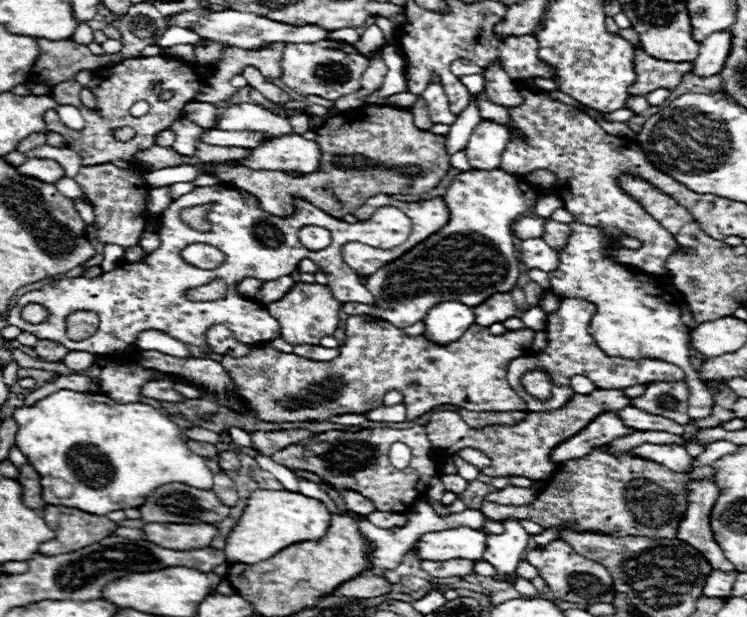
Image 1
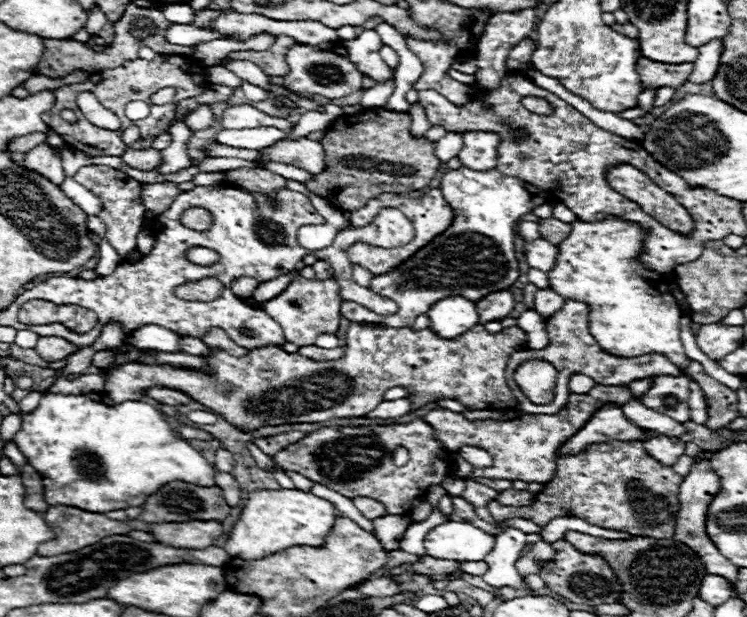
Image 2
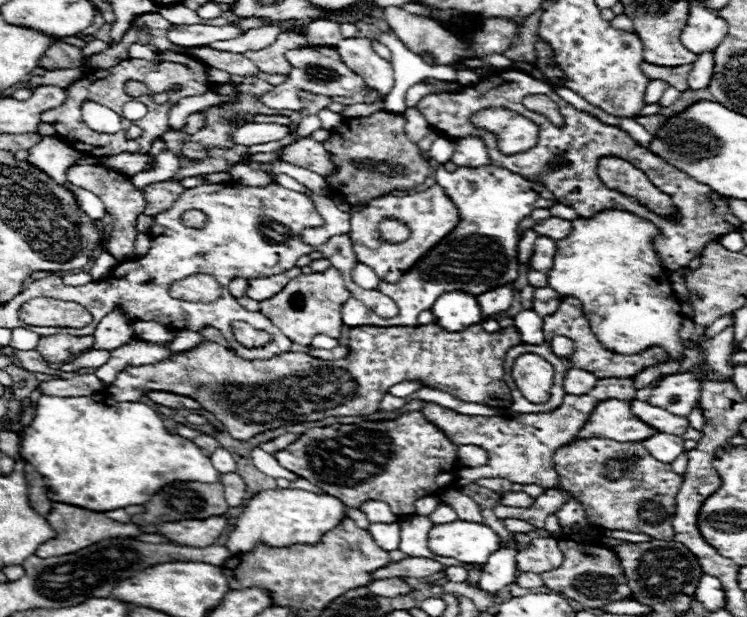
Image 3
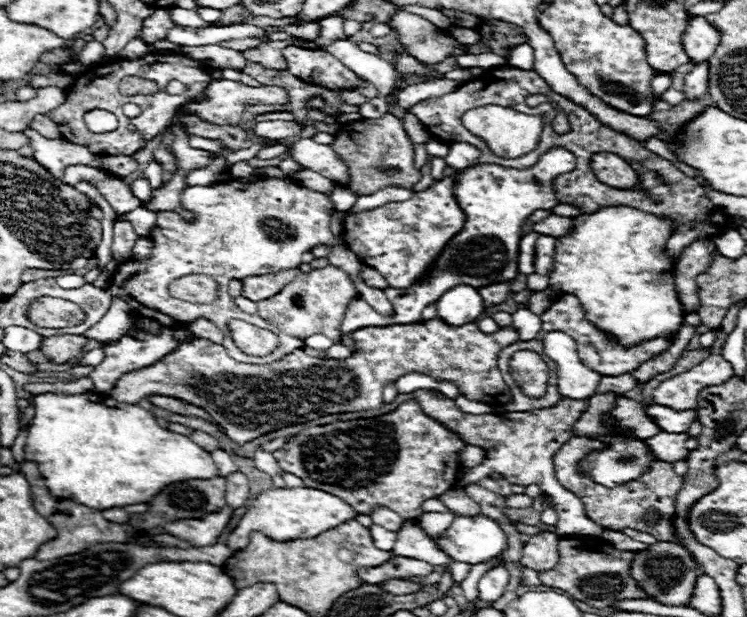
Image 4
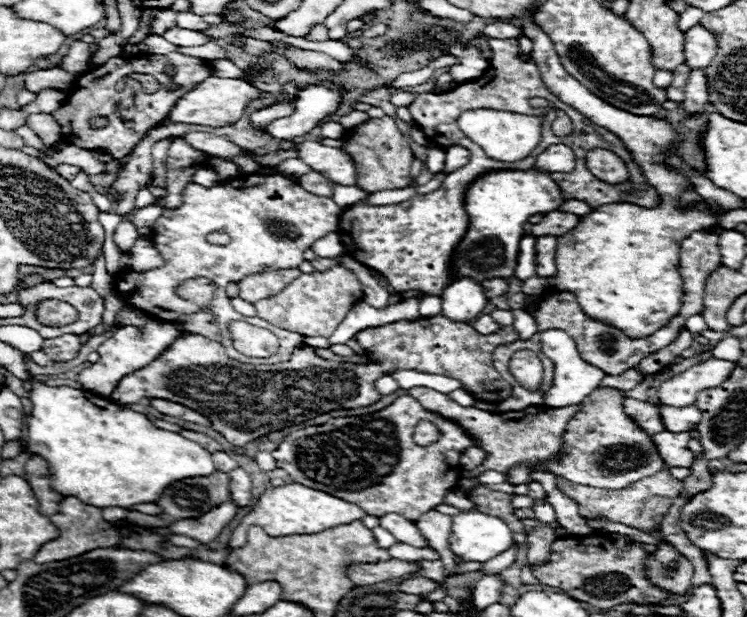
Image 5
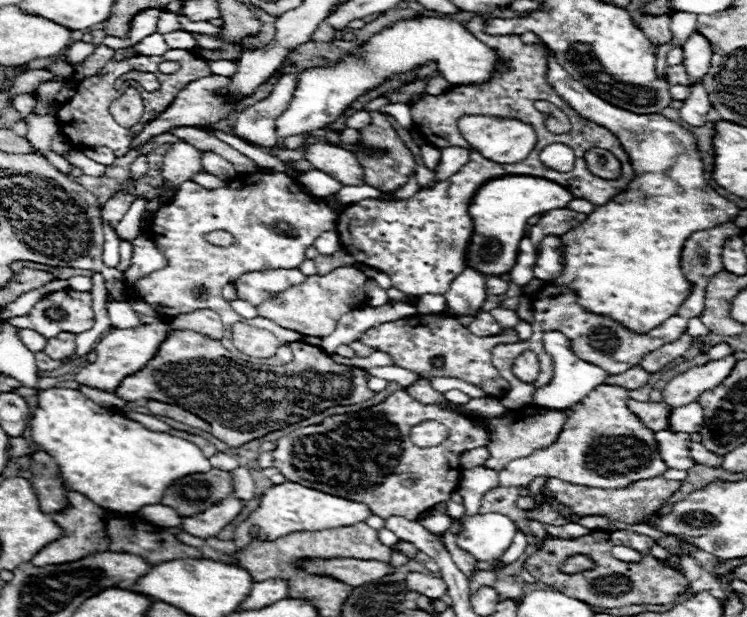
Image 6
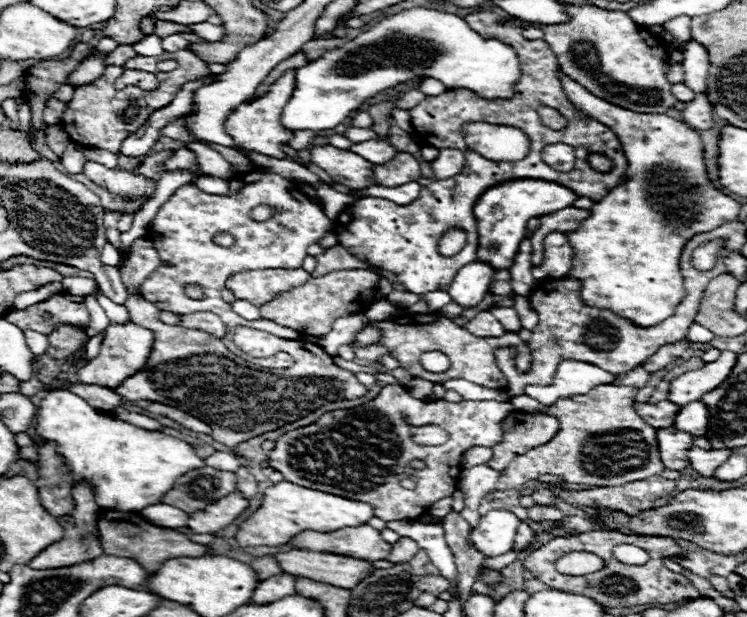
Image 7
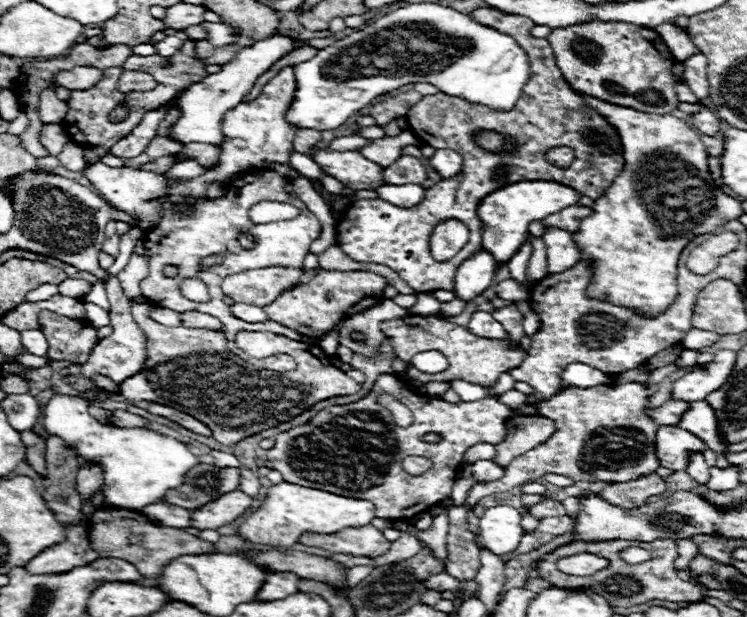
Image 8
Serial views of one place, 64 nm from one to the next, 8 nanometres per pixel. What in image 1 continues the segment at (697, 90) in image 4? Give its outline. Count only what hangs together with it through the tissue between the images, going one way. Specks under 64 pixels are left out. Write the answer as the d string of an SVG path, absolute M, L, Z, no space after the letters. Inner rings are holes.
M714 32L700 44L700 54L692 62L692 72L698 78L708 78L720 72L730 50L730 32Z

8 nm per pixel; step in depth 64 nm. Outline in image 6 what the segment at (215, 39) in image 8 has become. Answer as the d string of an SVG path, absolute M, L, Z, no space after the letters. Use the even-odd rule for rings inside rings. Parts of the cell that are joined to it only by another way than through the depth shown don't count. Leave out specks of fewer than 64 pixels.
M180 18L180 24L186 32L194 32L194 34L206 34L206 36L216 36L220 34L220 28L210 24L210 22L190 22L188 18Z

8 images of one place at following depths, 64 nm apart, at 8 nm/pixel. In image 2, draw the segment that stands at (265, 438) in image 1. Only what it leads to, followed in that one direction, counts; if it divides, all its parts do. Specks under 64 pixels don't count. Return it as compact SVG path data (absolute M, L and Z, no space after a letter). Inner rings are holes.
M284 432L284 434L278 434L278 436L270 436L270 438L258 438L258 440L256 440L256 446L258 446L262 452L274 456L276 452L284 450L288 444L294 444L294 442L302 440L304 436L306 436L304 432Z

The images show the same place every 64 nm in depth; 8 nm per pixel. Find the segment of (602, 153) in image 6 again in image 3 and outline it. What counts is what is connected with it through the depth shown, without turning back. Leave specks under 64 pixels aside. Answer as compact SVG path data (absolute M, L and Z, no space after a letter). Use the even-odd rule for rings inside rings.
M602 158L598 162L598 176L602 176L602 182L613 190L626 192L628 196L634 196L640 200L644 206L658 214L668 214L672 212L672 202L670 196L662 194L656 190L650 180L638 172L632 164L620 158Z

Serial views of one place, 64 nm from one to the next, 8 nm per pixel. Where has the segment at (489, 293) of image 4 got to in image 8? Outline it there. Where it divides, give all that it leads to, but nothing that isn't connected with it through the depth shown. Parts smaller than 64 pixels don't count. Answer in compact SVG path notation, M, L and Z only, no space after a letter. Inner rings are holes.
M512 278L496 284L496 294L498 294L498 298L508 300L508 302L528 302L528 298L530 298L530 290Z

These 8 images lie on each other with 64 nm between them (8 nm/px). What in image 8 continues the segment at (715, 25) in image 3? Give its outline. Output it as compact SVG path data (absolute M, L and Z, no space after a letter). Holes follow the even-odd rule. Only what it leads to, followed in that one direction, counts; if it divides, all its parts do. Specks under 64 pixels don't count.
M694 54L690 60L684 62L684 80L686 86L692 88L692 92L698 96L698 100L704 100L710 96L710 86L708 86L708 74L706 74L708 60L706 56Z

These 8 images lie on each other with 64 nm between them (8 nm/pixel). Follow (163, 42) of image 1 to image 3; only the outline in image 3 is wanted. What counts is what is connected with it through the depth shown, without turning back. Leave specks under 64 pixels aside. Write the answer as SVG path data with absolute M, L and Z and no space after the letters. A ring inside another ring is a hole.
M204 24L188 26L188 28L172 26L168 32L168 40L176 46L192 48L192 46L208 46L218 40L232 40L242 34L244 34L244 30L240 30L236 26L204 26Z

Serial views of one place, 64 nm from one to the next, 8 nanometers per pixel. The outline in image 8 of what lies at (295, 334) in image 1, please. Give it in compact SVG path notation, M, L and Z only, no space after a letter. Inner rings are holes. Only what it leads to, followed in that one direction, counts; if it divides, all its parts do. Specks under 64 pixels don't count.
M316 268L316 276L302 286L296 286L284 294L280 294L272 304L264 306L266 314L298 334L304 336L322 336L334 328L334 324L348 314L360 314L370 310L372 306L384 300L386 278L372 272L340 272L340 270L322 270Z

